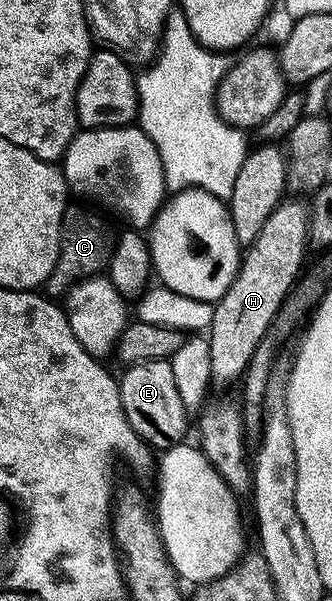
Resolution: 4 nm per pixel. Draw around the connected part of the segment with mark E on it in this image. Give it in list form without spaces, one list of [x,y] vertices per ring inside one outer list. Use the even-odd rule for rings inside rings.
[[[153,359],[128,366],[123,372],[125,372],[124,375],[119,379],[119,396],[131,428],[152,449],[166,449],[184,442],[188,438],[189,414],[182,405],[177,384],[173,381],[170,362],[166,359]]]

